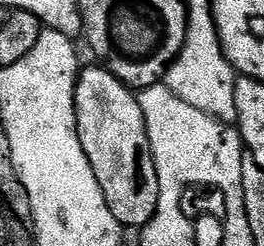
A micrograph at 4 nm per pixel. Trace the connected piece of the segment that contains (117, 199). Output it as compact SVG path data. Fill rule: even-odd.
M93 63L90 69L82 68L77 74L75 119L83 155L87 155L91 171L95 171L95 179L103 191L103 199L107 199L107 207L111 207L111 215L115 215L122 227L148 225L159 203L159 175L155 171L138 94L110 69Z

